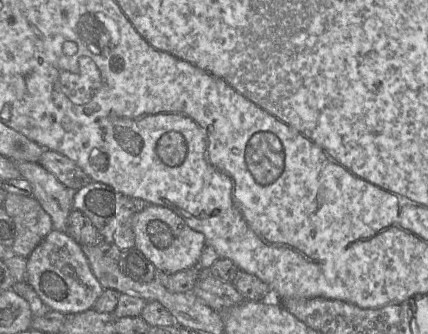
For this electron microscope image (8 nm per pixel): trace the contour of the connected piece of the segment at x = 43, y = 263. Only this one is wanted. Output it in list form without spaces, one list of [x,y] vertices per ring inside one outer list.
[[[55,229],[28,256],[26,282],[51,310],[65,315],[93,308],[104,290],[93,274],[82,247],[67,232]]]

